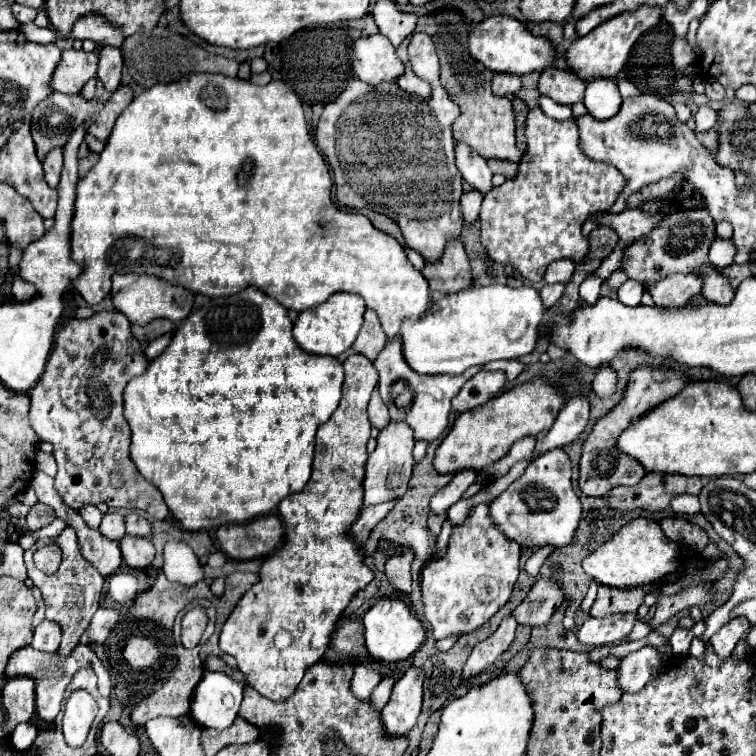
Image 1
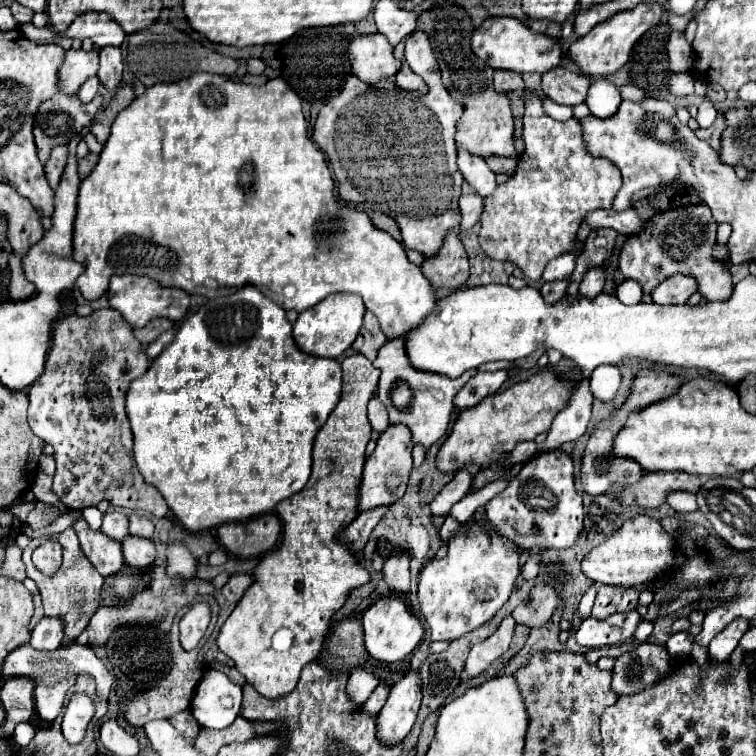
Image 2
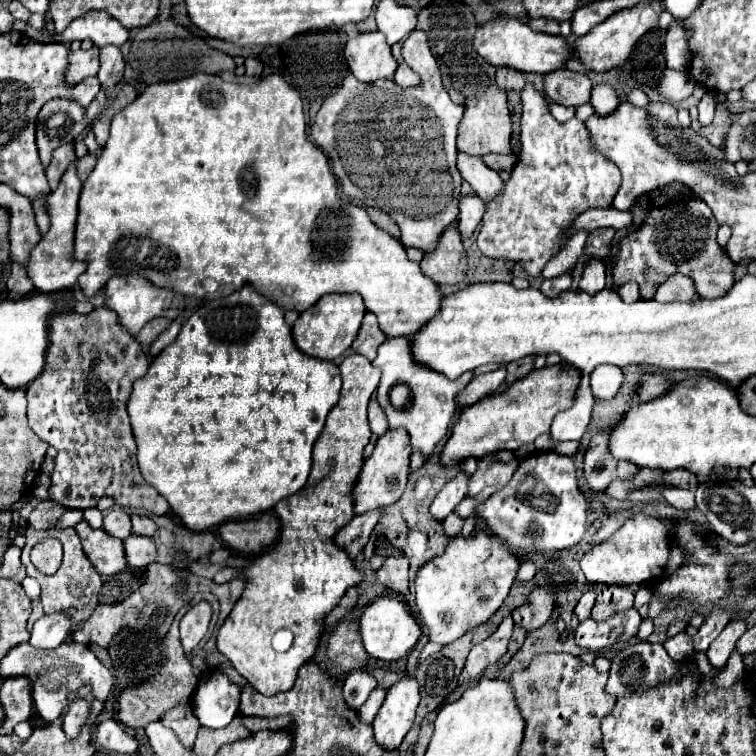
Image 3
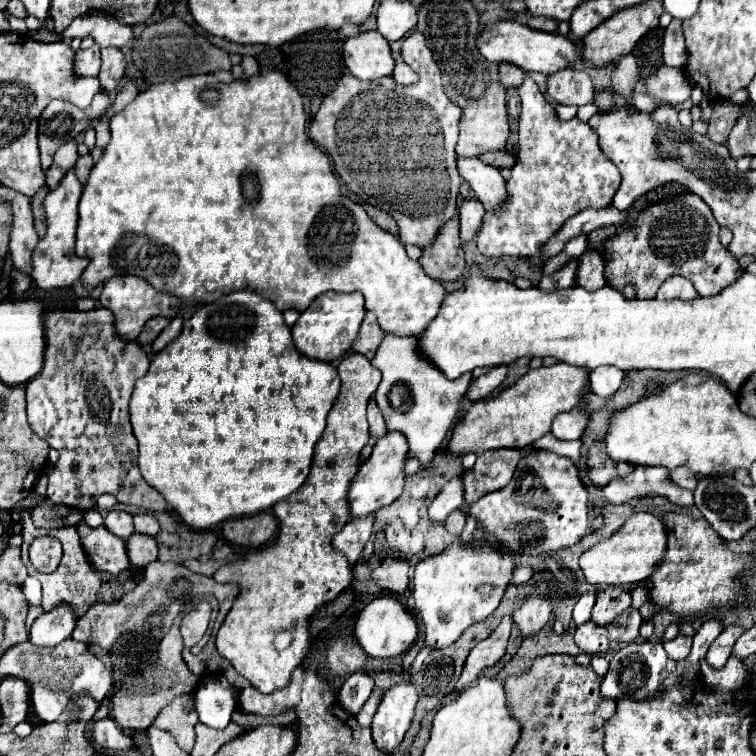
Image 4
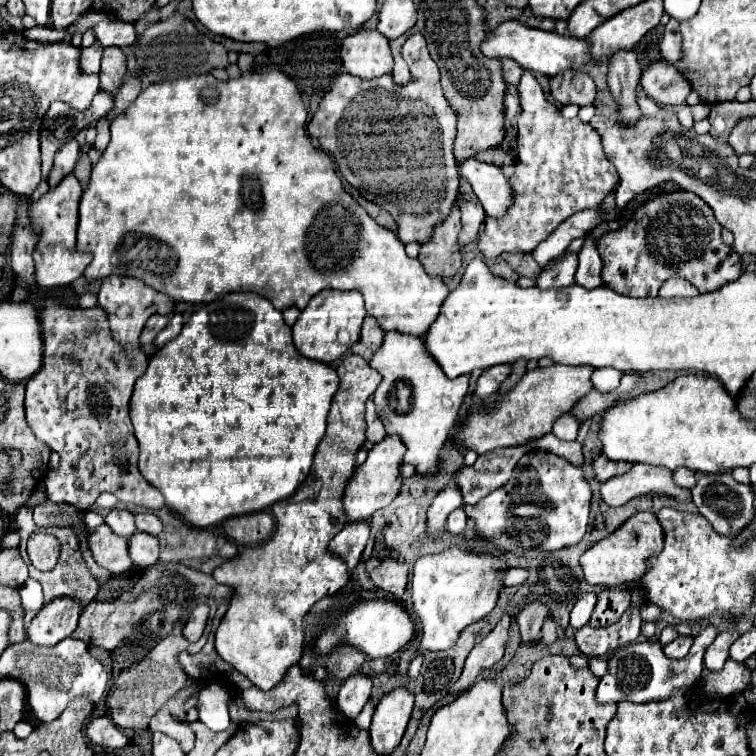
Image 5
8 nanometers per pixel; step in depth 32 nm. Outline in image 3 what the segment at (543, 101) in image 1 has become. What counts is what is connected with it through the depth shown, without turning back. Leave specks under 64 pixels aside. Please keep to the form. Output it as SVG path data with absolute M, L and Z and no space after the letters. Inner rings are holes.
M550 104L550 112L552 112L552 116L554 116L556 120L566 122L566 120L574 118L576 108L572 108L572 106L562 106L562 104Z

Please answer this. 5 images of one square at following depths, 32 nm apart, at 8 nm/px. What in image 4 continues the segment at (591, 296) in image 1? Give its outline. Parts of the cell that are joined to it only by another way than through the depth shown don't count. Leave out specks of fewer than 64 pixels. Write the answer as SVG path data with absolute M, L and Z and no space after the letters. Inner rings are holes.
M584 250L584 254L578 258L578 274L576 274L576 284L596 290L606 284L604 280L604 260L596 250Z

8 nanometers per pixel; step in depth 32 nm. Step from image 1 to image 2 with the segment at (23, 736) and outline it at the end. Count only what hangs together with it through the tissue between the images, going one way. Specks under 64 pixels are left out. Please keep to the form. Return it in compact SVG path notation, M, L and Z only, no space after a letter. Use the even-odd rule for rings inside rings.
M22 722L16 726L14 730L14 740L20 744L20 746L26 746L34 736L34 728L28 724L28 722Z

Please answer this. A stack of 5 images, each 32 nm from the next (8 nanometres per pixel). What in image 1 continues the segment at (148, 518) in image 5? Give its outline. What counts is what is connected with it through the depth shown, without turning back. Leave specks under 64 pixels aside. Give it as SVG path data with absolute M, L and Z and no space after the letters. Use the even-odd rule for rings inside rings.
M128 514L126 516L126 530L132 536L144 536L144 538L148 538L152 534L152 522L148 522L146 518L142 518L138 514Z

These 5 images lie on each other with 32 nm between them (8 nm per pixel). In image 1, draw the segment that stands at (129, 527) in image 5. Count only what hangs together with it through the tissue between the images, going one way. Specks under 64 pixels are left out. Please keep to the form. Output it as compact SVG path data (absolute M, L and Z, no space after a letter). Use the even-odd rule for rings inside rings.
M108 512L108 514L104 514L102 524L100 524L100 532L106 538L110 538L110 540L122 540L124 534L126 534L124 516L120 512Z

